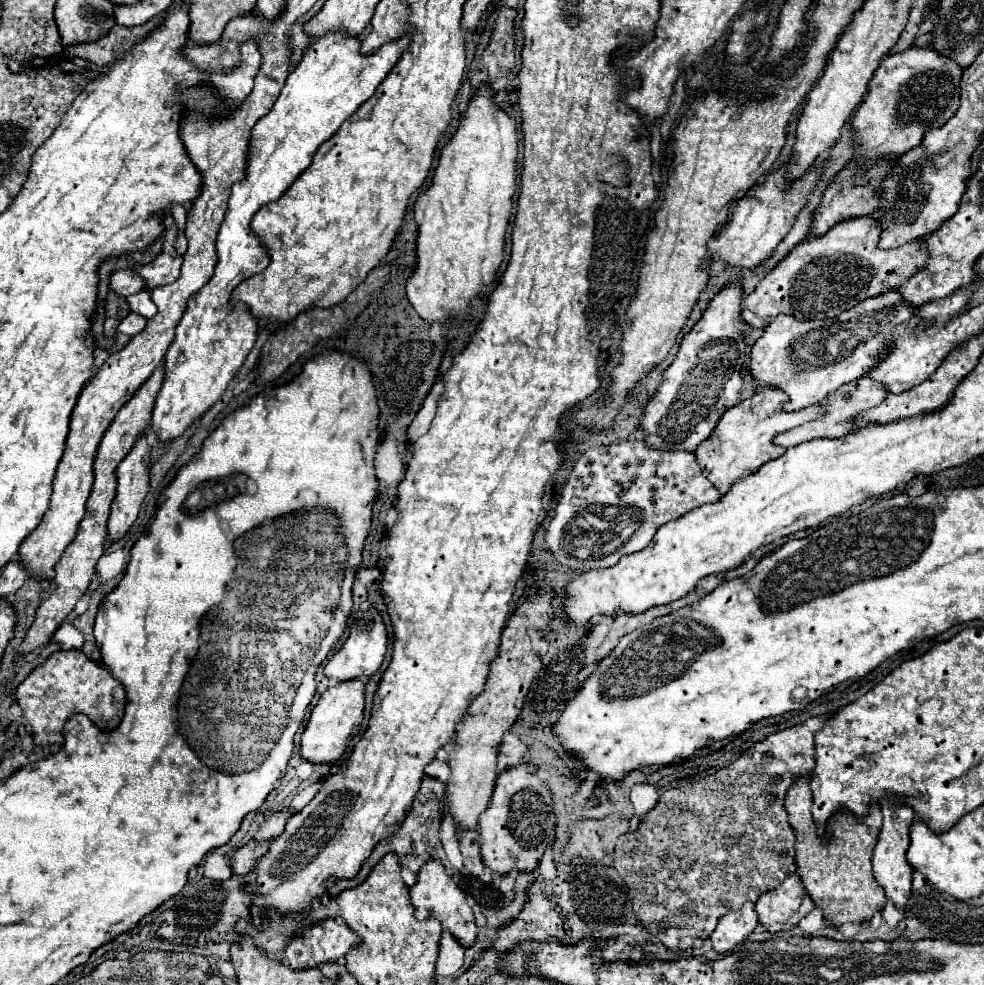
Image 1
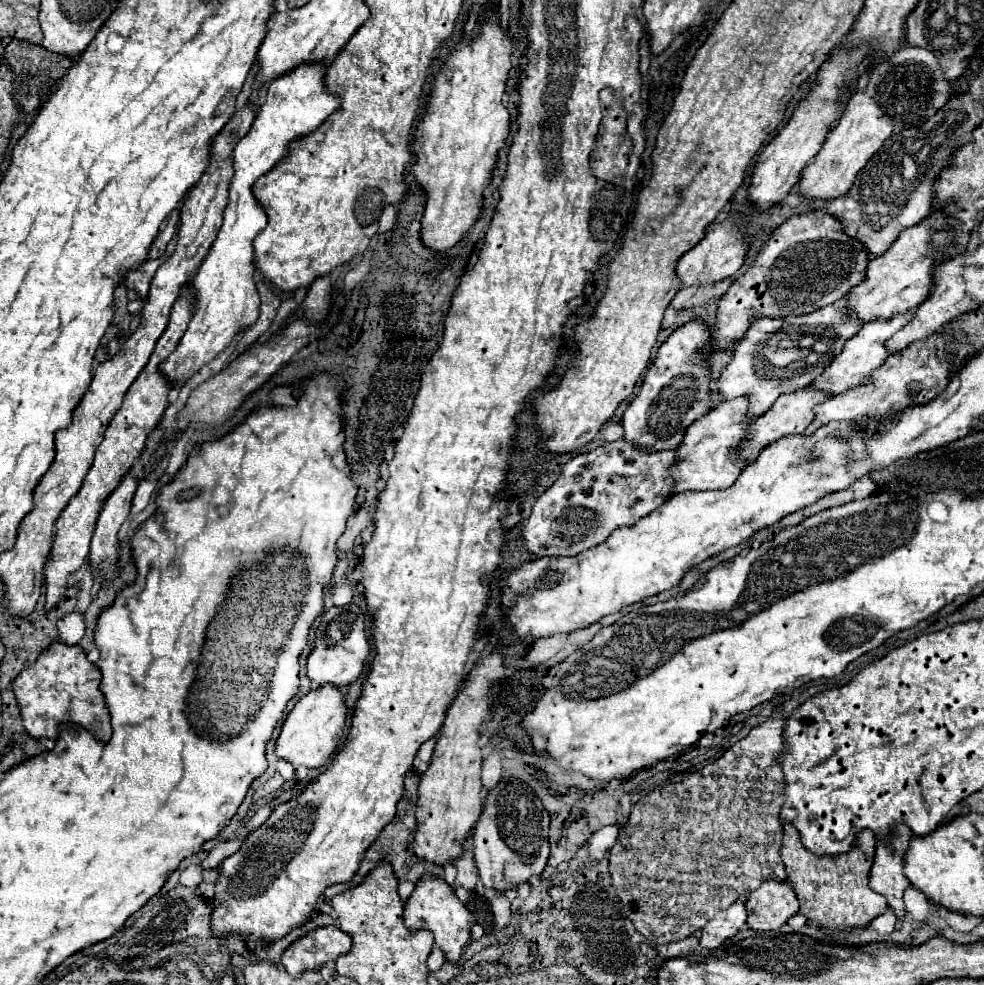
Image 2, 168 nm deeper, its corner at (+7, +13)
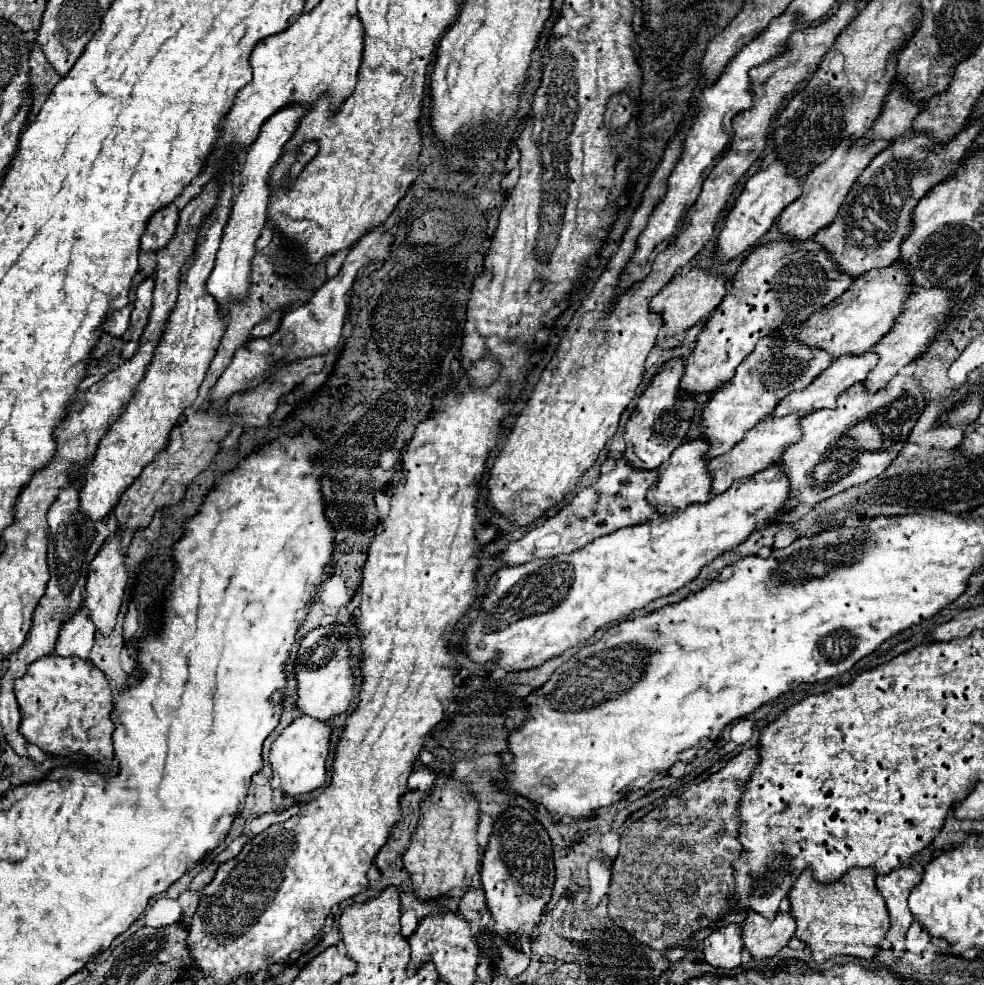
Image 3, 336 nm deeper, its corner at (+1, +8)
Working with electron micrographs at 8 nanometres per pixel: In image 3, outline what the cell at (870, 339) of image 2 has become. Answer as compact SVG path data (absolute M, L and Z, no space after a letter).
M866 351L862 355L842 355L842 357L834 359L832 365L826 371L822 371L806 389L794 391L788 397L784 397L778 403L778 407L770 413L770 417L784 417L784 415L790 415L790 413L798 413L800 417L804 417L804 415L808 415L812 411L818 411L818 409L824 409L824 407L834 407L834 399L838 397L838 393L846 391L854 383L864 381L866 375L868 375L868 371L876 363L878 363L878 355L874 355L874 351Z

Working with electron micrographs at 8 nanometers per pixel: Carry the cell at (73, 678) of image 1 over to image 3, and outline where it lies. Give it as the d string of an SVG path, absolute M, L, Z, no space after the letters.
M58 655L42 657L28 667L22 679L16 679L14 695L22 713L20 733L28 739L28 743L38 745L48 755L70 757L80 753L92 763L112 767L112 689L106 675L90 661Z

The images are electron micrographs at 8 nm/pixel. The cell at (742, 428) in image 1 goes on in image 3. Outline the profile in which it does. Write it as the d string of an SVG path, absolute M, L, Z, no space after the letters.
M694 439L680 445L660 467L658 483L646 493L646 501L658 511L658 515L674 513L676 509L686 509L692 503L706 503L710 499L710 475L706 471L708 459L704 459L708 443L704 439Z

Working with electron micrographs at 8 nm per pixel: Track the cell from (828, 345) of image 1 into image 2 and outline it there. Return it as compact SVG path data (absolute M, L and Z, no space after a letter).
M844 296L838 302L812 314L792 316L788 320L784 318L754 320L744 338L736 344L732 360L718 378L716 388L724 394L726 400L736 396L748 396L752 418L762 416L780 394L808 388L824 372L824 368L832 364L836 354L840 354L842 344L850 340L864 324L858 318L852 318L846 312L846 306L848 298Z

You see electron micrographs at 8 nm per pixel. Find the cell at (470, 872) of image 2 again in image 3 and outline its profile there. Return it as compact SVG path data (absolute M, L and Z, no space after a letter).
M468 889L460 901L460 915L478 931L490 927L490 913L486 911L482 889Z

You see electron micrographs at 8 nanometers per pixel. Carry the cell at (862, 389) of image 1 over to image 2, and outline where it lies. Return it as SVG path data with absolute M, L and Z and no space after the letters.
M802 388L802 390L790 392L790 394L782 394L766 414L762 414L760 418L754 420L754 424L748 430L748 440L740 448L740 456L748 458L748 462L752 462L760 454L762 448L776 442L778 438L788 436L788 434L804 434L806 428L812 424L812 416L814 416L812 408L832 396L834 396L832 392L824 392L824 390L816 390L816 388Z

